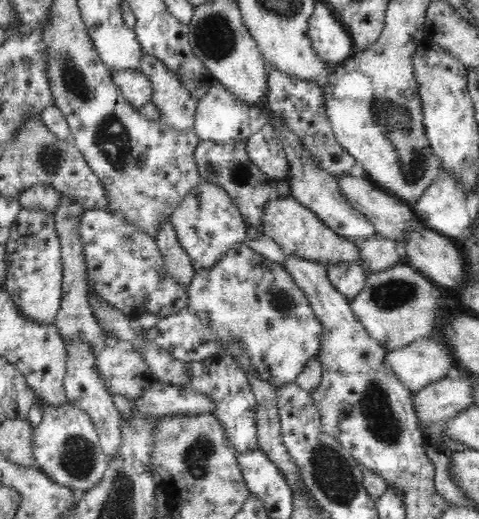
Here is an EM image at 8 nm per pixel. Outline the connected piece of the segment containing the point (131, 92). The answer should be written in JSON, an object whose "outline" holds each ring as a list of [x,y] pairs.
{"outline":[[[111,70],[112,81],[132,107],[142,107],[151,101],[153,86],[147,77],[134,70]]]}

